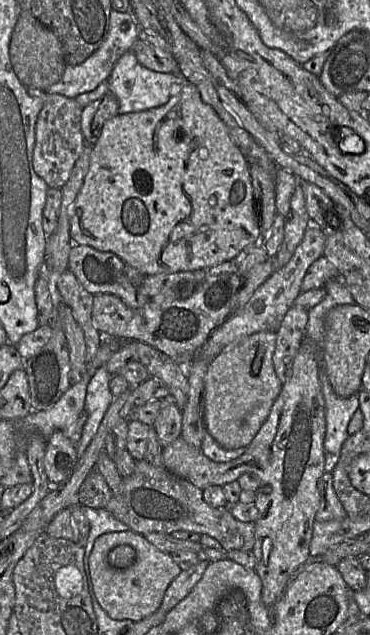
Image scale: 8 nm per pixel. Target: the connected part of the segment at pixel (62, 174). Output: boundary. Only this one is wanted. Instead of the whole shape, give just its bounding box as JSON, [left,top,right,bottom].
[26,87,85,189]

